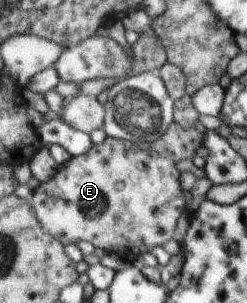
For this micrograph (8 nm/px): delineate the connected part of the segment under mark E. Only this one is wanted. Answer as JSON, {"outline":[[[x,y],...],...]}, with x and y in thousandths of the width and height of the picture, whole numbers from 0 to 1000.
{"outline":[[[704,399],[696,416],[680,426],[680,436],[656,449],[656,455],[632,459],[623,469],[555,469],[530,459],[486,459],[453,449],[433,449],[421,465],[397,475],[381,475],[377,485],[336,512],[291,518],[291,528],[239,558],[227,581],[202,594],[202,601],[174,601],[154,611],[117,650],[130,680],[142,683],[146,706],[158,713],[162,733],[174,736],[178,759],[194,759],[202,772],[223,776],[267,812],[300,812],[300,799],[316,792],[344,792],[364,799],[389,818],[413,818],[433,835],[478,835],[498,851],[510,851],[518,832],[526,838],[583,838],[591,832],[615,835],[636,812],[672,805],[680,792],[704,785],[704,766],[713,766],[713,746],[721,746],[721,726],[737,706],[761,706],[753,700],[753,670],[745,667],[745,634],[737,634],[737,614],[729,614],[729,568],[721,568],[721,535],[785,521],[794,495],[822,482],[826,432],[822,419],[777,416],[777,422],[749,422],[737,409]]]}

